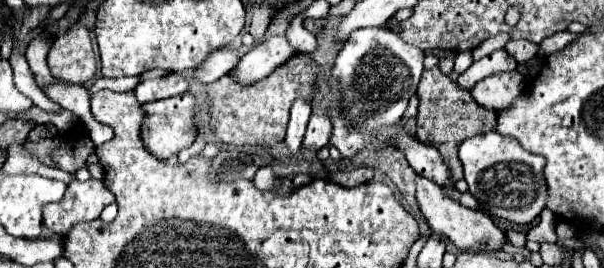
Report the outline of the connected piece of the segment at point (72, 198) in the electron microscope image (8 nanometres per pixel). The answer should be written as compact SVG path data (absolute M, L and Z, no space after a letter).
M71 181L65 197L57 203L47 203L43 207L43 223L59 233L67 235L73 225L83 221L93 221L101 215L101 211L115 201L115 195L97 181Z

